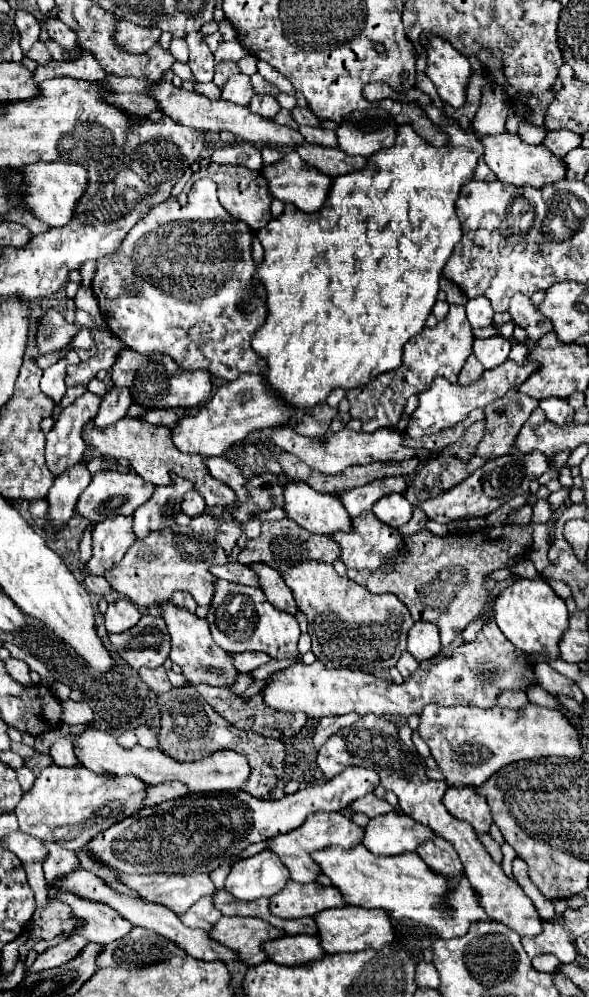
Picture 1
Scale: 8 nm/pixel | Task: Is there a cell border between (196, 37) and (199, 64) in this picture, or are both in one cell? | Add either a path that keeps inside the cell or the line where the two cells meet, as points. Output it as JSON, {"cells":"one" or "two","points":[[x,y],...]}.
{"cells":"one","points":[[199,54]]}

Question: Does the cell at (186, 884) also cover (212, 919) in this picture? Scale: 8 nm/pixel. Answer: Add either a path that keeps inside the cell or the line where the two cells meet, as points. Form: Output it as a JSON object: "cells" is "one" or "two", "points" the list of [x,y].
{"cells":"two","points":[[179,916],[186,913],[202,897],[213,896]]}

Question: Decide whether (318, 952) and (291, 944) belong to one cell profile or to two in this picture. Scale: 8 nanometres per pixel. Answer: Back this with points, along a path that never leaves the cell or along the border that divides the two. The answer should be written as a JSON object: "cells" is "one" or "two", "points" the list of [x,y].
{"cells":"one","points":[[297,943]]}

